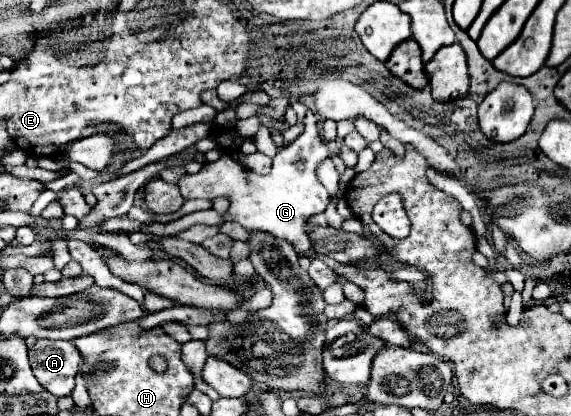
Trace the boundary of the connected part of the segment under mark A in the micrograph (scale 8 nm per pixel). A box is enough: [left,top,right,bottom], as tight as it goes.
[28,340,80,396]

